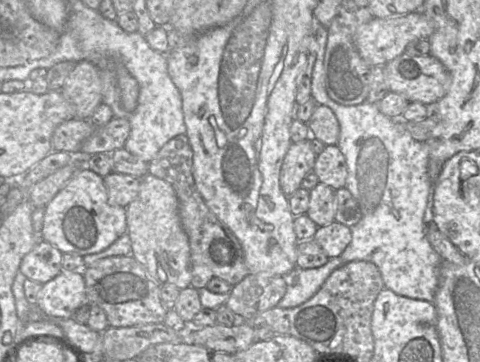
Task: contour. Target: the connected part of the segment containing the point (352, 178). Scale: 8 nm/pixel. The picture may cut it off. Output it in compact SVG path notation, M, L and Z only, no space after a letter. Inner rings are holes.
M315 26L318 47L312 72L311 93L317 105L331 108L340 125L337 146L346 159L348 175L345 188L360 206L362 217L350 227L352 240L337 257L317 268L293 268L284 277L286 292L277 304L293 308L309 300L330 274L351 261L372 262L379 269L384 288L394 293L433 303L442 259L428 241L426 226L434 184L429 178L429 148L426 142L415 140L401 121L383 114L377 104L363 102L345 106L333 101L325 88L324 54L328 27Z

